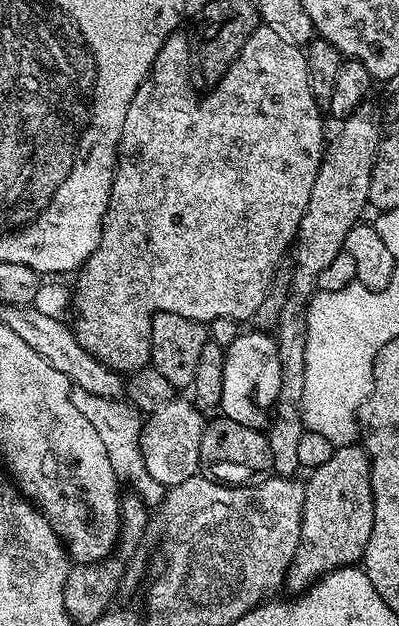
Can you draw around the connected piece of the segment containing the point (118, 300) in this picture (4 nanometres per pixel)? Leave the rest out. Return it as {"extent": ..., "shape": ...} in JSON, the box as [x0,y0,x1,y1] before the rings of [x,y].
{"extent":[73,25,325,373],"shape":[[[262,25],[256,27],[249,41],[245,41],[241,53],[231,62],[231,68],[210,88],[211,92],[204,99],[198,99],[191,92],[191,71],[193,75],[193,47],[189,39],[183,33],[169,36],[161,45],[147,80],[139,86],[133,101],[129,101],[129,113],[125,113],[123,137],[117,152],[115,180],[111,186],[107,211],[103,214],[101,241],[79,268],[79,280],[73,286],[73,330],[81,349],[85,349],[85,353],[89,353],[109,369],[120,373],[140,371],[148,366],[151,357],[151,318],[158,311],[181,313],[181,317],[196,319],[204,325],[209,325],[217,318],[254,320],[261,301],[265,301],[271,290],[271,278],[280,270],[282,263],[279,262],[282,261],[283,254],[286,251],[288,254],[295,242],[305,205],[309,205],[309,193],[313,193],[313,181],[317,181],[317,173],[323,160],[325,138],[323,139],[323,115],[319,112],[322,111],[321,105],[313,97],[313,89],[309,89],[306,54],[294,43],[285,41],[285,37],[273,33],[273,29]]]}

